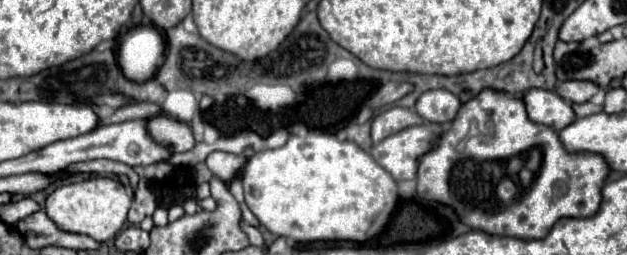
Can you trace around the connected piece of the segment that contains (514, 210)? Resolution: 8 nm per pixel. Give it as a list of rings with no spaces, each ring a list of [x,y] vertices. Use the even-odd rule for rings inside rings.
[[[485,89],[459,109],[455,121],[441,135],[441,141],[437,141],[437,145],[421,157],[417,195],[429,201],[453,205],[465,225],[485,233],[501,233],[507,237],[545,237],[557,217],[565,217],[565,213],[573,213],[573,217],[597,213],[597,205],[601,203],[601,185],[605,183],[607,173],[609,167],[605,161],[593,153],[577,153],[577,157],[569,157],[569,153],[557,145],[557,131],[537,125],[525,117],[525,105],[521,105],[519,97]],[[473,121],[483,135],[469,137],[469,125]]]

